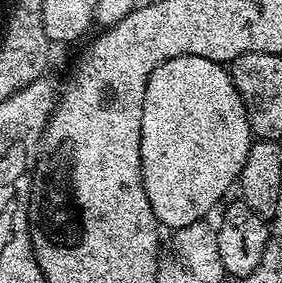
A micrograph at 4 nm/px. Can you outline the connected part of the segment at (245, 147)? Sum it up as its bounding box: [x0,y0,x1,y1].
[142,56,252,230]

